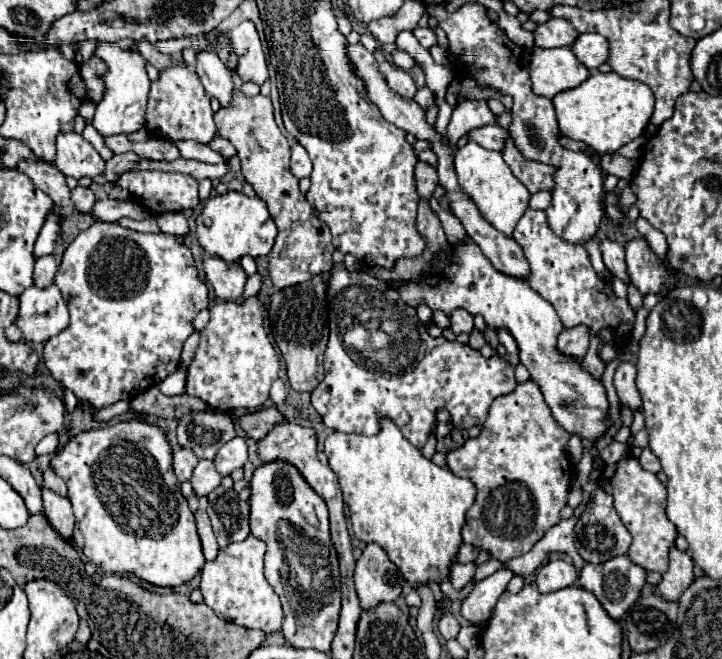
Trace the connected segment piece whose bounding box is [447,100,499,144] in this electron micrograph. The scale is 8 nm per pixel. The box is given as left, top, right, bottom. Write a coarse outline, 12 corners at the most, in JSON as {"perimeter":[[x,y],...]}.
{"perimeter":[[465,100],[447,128],[451,144],[473,128],[499,126],[485,100]]}

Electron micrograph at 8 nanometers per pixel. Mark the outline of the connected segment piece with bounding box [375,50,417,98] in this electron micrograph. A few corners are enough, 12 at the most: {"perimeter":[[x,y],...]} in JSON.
{"perimeter":[[375,50],[381,76],[393,92],[413,98],[415,82],[381,50]]}

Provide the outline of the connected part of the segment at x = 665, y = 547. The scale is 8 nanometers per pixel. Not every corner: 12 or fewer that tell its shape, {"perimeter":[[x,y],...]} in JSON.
{"perimeter":[[625,456],[603,486],[633,536],[627,556],[663,574],[677,528],[665,484]]}

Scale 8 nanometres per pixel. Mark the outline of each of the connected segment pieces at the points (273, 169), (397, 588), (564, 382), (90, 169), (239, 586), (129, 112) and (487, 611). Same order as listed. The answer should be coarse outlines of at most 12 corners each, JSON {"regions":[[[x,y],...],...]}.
{"regions":[[[233,92],[217,134],[277,226],[283,290],[333,268],[329,226],[289,170],[271,98]],[[379,544],[355,566],[361,608],[395,602],[403,574]],[[465,238],[443,276],[399,288],[507,328],[551,416],[597,442],[609,400],[557,350],[555,308]],[[59,132],[55,164],[95,178],[105,160],[77,132]],[[253,534],[201,570],[203,602],[223,620],[281,630],[281,602]],[[99,42],[101,136],[145,128],[149,76],[137,50]],[[501,568],[477,582],[461,614],[487,624],[497,598],[515,574]]]}

